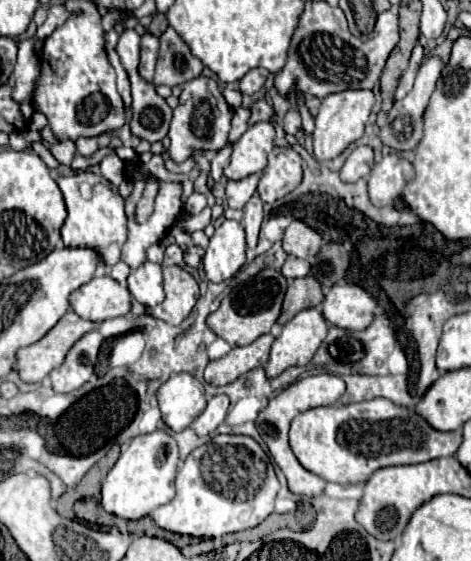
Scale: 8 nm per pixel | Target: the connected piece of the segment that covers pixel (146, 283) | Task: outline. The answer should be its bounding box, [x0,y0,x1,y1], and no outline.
[129,262,165,308]

